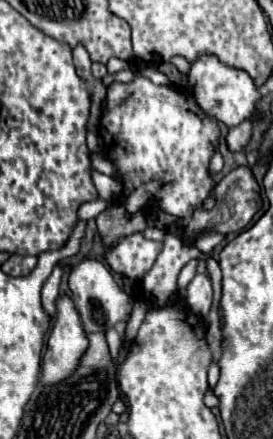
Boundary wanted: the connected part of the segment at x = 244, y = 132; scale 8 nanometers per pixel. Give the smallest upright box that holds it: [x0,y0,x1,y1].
[226,120,252,152]

